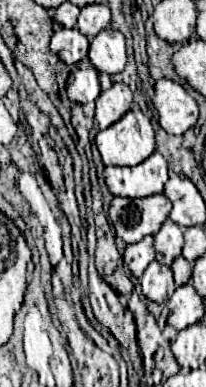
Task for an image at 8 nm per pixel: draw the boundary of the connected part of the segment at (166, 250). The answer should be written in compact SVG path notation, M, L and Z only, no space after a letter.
M166 220L158 234L154 234L156 240L156 260L170 266L174 258L182 256L182 246L184 246L184 234L178 224L172 220Z

